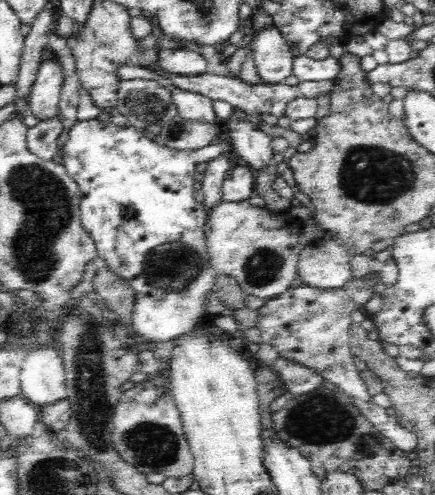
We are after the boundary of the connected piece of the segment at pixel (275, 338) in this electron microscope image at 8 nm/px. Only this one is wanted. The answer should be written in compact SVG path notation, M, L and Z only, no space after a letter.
M300 286L289 288L274 299L264 302L265 304L256 310L258 320L255 325L260 330L260 340L263 344L273 346L278 358L299 364L302 368L309 368L314 374L344 390L344 394L354 400L361 414L365 415L385 438L391 440L397 451L406 456L416 452L419 441L415 432L404 427L397 415L390 416L385 409L373 403L361 381L350 346L350 327L353 324L351 313L360 307L345 290L339 287L325 290Z

